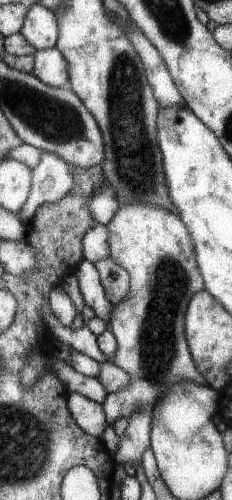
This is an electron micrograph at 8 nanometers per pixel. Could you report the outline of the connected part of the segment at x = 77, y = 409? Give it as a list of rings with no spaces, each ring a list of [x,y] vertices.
[[[73,392],[69,396],[69,411],[77,425],[85,433],[101,439],[105,428],[109,425],[103,404],[89,400],[79,392]]]

